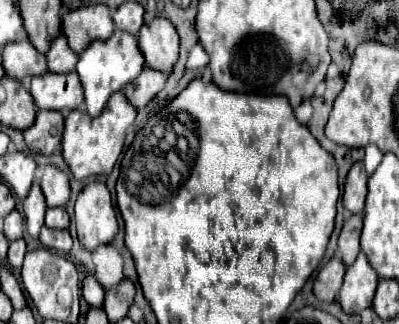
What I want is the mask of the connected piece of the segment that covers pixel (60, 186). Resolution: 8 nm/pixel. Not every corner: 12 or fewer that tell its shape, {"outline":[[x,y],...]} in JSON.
{"outline":[[47,165],[41,189],[47,207],[65,207],[69,175]]}

